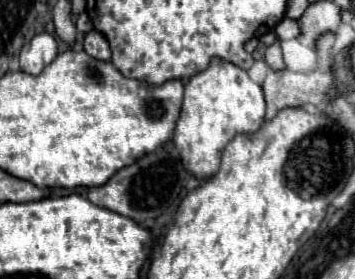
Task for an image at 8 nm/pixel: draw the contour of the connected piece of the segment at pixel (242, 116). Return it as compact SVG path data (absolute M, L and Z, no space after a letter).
M214 59L208 69L190 77L184 89L184 103L180 119L174 131L174 147L182 159L182 165L196 179L212 177L220 167L220 155L224 147L236 135L252 135L264 123L266 103L258 83L254 83L240 67Z

